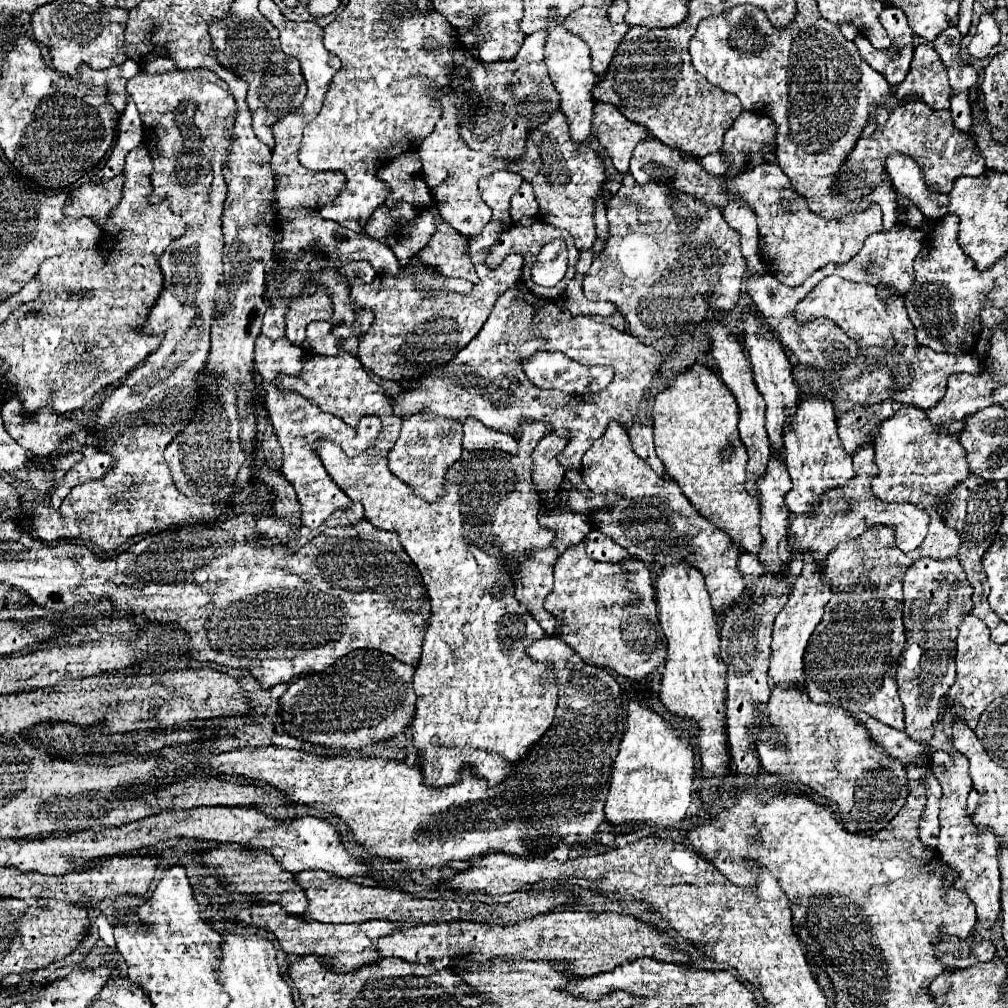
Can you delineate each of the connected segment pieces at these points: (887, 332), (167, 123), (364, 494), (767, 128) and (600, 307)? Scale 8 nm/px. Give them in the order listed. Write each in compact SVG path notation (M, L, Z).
M825 277L823 281L817 283L815 289L811 289L795 307L793 311L795 321L799 325L809 323L811 319L831 319L839 329L843 329L851 339L857 341L859 345L859 355L855 363L849 363L847 367L841 367L833 373L823 373L817 371L809 365L801 365L801 371L793 371L793 379L801 391L801 395L809 395L809 393L817 393L823 399L829 399L835 407L837 417L843 417L843 413L853 411L857 405L861 407L869 407L873 403L883 403L887 399L899 401L899 403L907 403L907 405L915 405L921 409L929 409L933 405L937 405L941 401L941 397L945 395L945 385L949 375L953 373L971 373L977 375L979 373L979 359L977 355L959 355L959 357L949 357L947 353L935 353L933 349L927 347L919 347L919 343L915 341L915 329L913 323L907 317L907 311L903 307L903 299L901 297L891 297L889 301L881 301L875 293L873 285L867 283L853 283L853 281L845 281L841 277Z
M193 69L193 71L173 71L173 73L161 73L161 75L149 75L149 73L141 73L133 79L129 79L127 83L127 93L131 95L131 99L137 103L137 109L141 113L141 119L143 119L143 125L145 125L145 137L143 137L143 145L147 149L151 149L151 159L153 159L153 175L151 175L151 185L153 185L153 191L149 195L149 203L161 203L161 201L169 201L169 209L173 209L173 213L181 215L183 223L185 223L185 233L175 239L165 251L163 255L159 257L159 267L161 267L161 273L163 273L163 291L161 295L157 297L157 303L153 305L151 309L151 333L157 335L157 333L163 333L163 341L159 345L157 351L151 353L151 363L143 363L143 367L135 369L131 373L131 377L127 377L121 385L117 385L111 395L107 397L107 409L103 407L101 409L101 419L103 421L97 421L97 427L95 427L95 439L99 441L99 449L103 449L105 453L109 453L113 459L115 459L115 465L111 467L111 471L105 475L105 479L99 479L99 481L87 481L83 485L77 485L69 495L67 499L63 501L61 509L55 511L49 501L43 501L39 503L35 509L33 509L33 519L25 517L21 521L21 525L31 531L33 535L41 537L41 541L45 543L53 543L53 541L61 541L61 539L69 539L69 541L83 541L85 545L95 545L99 549L99 553L115 553L127 539L135 537L135 535L145 535L145 533L151 533L151 531L165 531L169 529L171 525L189 525L189 523L207 523L207 521L215 521L219 519L221 511L225 511L225 505L229 501L225 501L223 505L197 505L193 503L191 499L187 499L185 495L181 495L175 485L173 485L173 479L169 477L169 467L163 463L163 449L169 445L169 439L177 437L177 433L181 433L181 429L187 427L187 423L191 421L193 413L197 411L199 407L199 393L197 393L197 383L195 383L195 377L197 373L205 367L205 361L207 361L207 355L209 355L209 331L211 331L211 319L213 319L213 297L215 297L215 291L217 291L217 285L219 285L219 277L223 273L223 233L221 233L221 211L223 211L223 203L225 203L225 197L227 197L227 185L225 185L225 179L223 179L223 167L227 163L227 153L229 153L229 143L233 141L233 125L235 125L235 119L237 117L237 105L235 105L235 99L229 91L229 85L219 79L213 71L207 71L207 69Z
M349 353L345 355L335 355L335 357L321 357L321 355L311 355L311 357L305 357L305 365L303 365L303 373L301 377L281 377L281 387L283 389L289 389L289 391L299 391L301 395L305 395L307 399L311 399L313 403L317 403L323 411L331 413L331 415L337 415L341 417L349 427L359 427L359 419L363 419L365 415L371 415L371 411L381 419L383 423L383 431L379 433L379 437L375 439L375 443L363 451L361 455L357 457L347 457L343 453L343 449L339 445L333 445L331 441L317 441L317 453L321 455L321 461L325 465L325 469L329 471L331 479L341 487L341 491L345 491L345 495L355 501L355 503L361 503L365 507L365 515L367 519L377 527L377 529L385 529L385 531L395 531L399 533L399 539L401 539L401 545L405 547L407 555L411 557L411 561L417 565L421 577L423 577L423 583L427 587L427 593L429 593L429 601L431 601L431 617L427 619L427 631L425 631L425 643L423 643L423 653L421 653L421 659L419 659L419 665L417 665L417 671L415 671L415 677L413 677L413 689L415 689L415 695L417 695L417 715L413 719L413 725L411 725L411 735L413 735L413 745L417 749L417 755L419 755L419 767L423 771L423 783L429 785L429 787L449 787L449 785L455 785L459 781L459 775L461 775L461 769L471 769L475 777L479 779L485 779L489 787L495 787L499 785L501 781L505 781L505 777L511 773L511 767L517 765L521 759L525 759L531 749L541 741L541 737L547 733L547 729L551 727L553 723L553 717L555 717L555 709L557 709L557 685L553 685L553 677L545 677L545 673L541 673L541 669L537 669L537 665L533 665L533 661L529 661L525 657L525 645L533 645L533 641L539 641L541 637L545 637L545 631L541 629L541 625L533 619L533 615L523 607L519 605L519 601L515 599L515 587L511 583L511 569L507 567L515 567L515 563L521 559L523 551L537 551L537 549L545 549L551 545L553 541L553 533L547 531L547 529L541 529L539 523L537 523L537 509L539 509L539 495L537 495L537 489L535 489L535 483L533 483L533 459L531 459L531 453L533 449L537 447L537 443L547 437L549 433L553 433L551 425L549 423L535 423L535 421L525 421L521 425L521 433L515 435L517 443L519 443L519 449L515 455L511 453L505 453L505 451L477 451L477 453L463 453L463 457L449 469L447 477L445 477L445 497L441 497L441 501L435 501L435 503L427 503L427 501L421 501L419 497L413 497L413 489L409 489L403 481L397 481L397 477L393 477L393 473L389 473L389 467L387 467L387 453L393 449L395 445L395 439L399 437L399 429L401 429L401 419L393 417L393 405L391 405L391 399L383 393L381 385L373 383L373 379L367 375L367 371L363 369L361 361L359 359L353 359Z
M741 111L741 115L735 119L733 127L725 133L723 137L723 147L729 151L727 157L731 159L731 171L725 177L735 177L741 171L749 171L757 165L761 165L761 145L765 145L765 141L775 141L775 121L763 113L755 113L755 111Z
M569 281L567 283L567 289L565 289L563 297L561 297L561 303L573 315L601 315L601 317L609 317L609 315L613 315L617 311L617 307L613 303L585 299L579 281Z

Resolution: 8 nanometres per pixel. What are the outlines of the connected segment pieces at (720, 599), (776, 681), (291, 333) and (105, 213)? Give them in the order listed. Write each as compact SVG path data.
M611 421L603 437L585 451L581 475L591 491L615 493L621 497L609 509L601 509L593 515L593 529L605 533L645 563L667 567L685 561L699 569L705 577L715 615L725 615L733 605L737 605L745 591L743 577L737 569L741 549L737 549L721 529L699 515L673 479L657 475L641 457L635 455L623 425Z
M803 557L803 571L797 577L787 603L775 619L773 641L771 641L771 665L769 665L769 685L783 689L797 689L803 685L803 653L807 641L815 627L821 623L825 605L829 601L829 587L821 579L821 571L813 573L813 557Z
M279 289L279 295L291 299L285 311L285 337L293 345L301 345L305 341L305 327L311 321L325 321L333 315L333 301L325 289L317 289L315 295L305 297L291 297L289 289Z
M119 173L109 181L89 181L69 193L65 203L65 221L77 221L89 217L97 223L99 229L105 229L105 221L111 215L113 207L121 201L125 175Z

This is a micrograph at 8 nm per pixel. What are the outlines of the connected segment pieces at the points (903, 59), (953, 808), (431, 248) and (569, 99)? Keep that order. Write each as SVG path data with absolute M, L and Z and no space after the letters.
M903 41L903 45L899 47L899 57L891 61L891 65L881 65L881 63L871 63L871 67L875 67L881 75L887 77L887 83L891 87L895 87L897 83L901 83L909 71L909 63L911 63L911 57L913 57L913 45L909 41Z
M933 753L933 767L939 769L941 775L935 775L943 787L941 797L941 833L937 853L939 857L957 873L955 887L965 891L977 909L977 923L983 929L991 929L1001 913L1001 877L999 877L999 863L997 863L997 837L993 833L983 831L979 833L973 825L971 817L965 815L967 795L973 789L969 777L969 763L961 753Z
M443 219L437 225L437 233L417 255L421 261L437 267L445 277L461 277L471 283L479 283L475 267L467 257L467 237L457 233Z
M549 21L549 39L545 45L545 63L549 67L551 81L555 89L561 95L561 111L569 119L569 129L571 137L575 143L587 145L589 139L593 137L591 133L591 123L593 123L593 97L591 89L595 85L595 73L591 71L591 57L585 41L573 33L565 33L563 25L557 25L557 21Z

